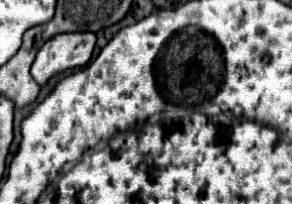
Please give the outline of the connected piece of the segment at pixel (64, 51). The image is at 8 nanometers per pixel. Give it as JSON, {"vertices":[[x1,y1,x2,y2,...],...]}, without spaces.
{"vertices":[[64,32,50,38,32,64,32,76,38,84,46,84,58,72,82,68,92,58,96,44,94,32]]}

